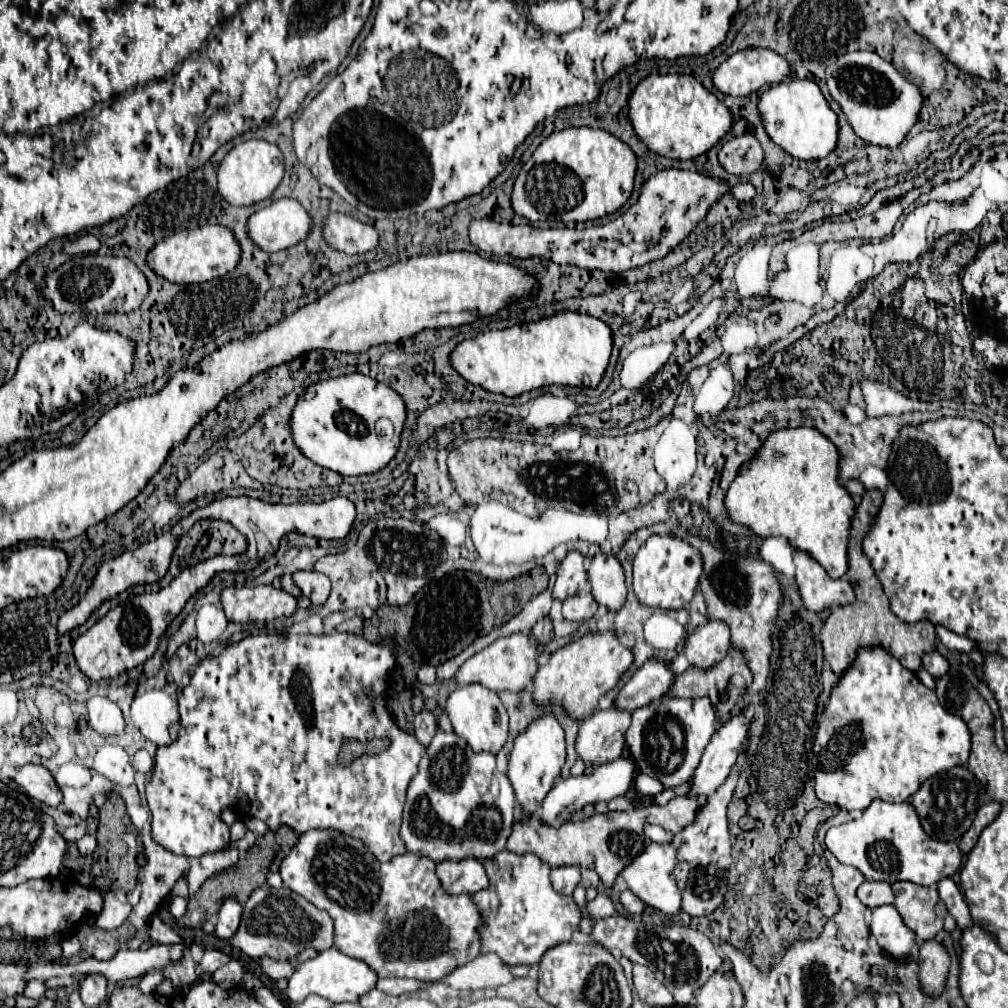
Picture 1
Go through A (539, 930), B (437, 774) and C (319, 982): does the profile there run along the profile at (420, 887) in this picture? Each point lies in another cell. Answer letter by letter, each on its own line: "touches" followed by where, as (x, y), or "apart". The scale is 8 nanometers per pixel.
A: touches (479, 924)
B: touches (422, 855)
C: touches (359, 959)

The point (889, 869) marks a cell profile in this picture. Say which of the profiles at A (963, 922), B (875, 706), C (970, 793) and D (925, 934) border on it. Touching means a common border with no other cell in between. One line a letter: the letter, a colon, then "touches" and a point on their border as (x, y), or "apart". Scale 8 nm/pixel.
A: touches (941, 879)
B: touches (885, 801)
C: touches (925, 831)
D: touches (914, 882)

